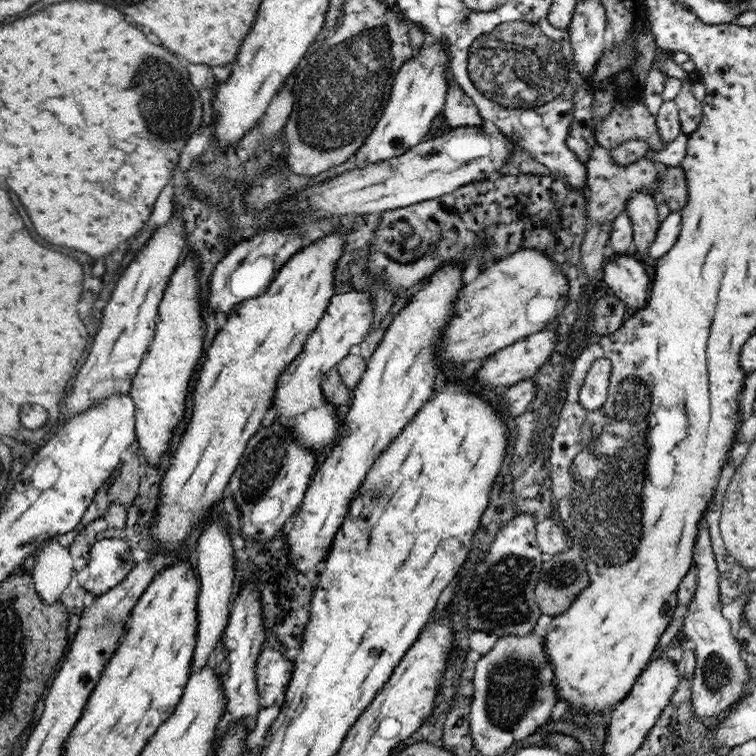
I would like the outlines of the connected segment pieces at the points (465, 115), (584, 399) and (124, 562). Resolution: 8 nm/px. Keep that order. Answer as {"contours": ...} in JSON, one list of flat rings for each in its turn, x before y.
{"contours":[[[454,82,449,85,445,107,441,115,450,129,466,126,478,127,481,130,484,122,473,100]],[[596,359,586,374,579,402,586,410,600,408,607,399,611,362,608,359]],[[102,539,91,546,86,568,78,575,80,584,100,596,118,586,135,565,131,546,122,539]]]}

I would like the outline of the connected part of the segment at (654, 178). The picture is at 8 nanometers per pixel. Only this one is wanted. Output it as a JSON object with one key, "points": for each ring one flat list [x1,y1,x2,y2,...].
{"points":[[599,144,591,150,589,159,585,163,587,168,587,217,586,230,590,230,594,224,606,224,606,221,612,221,627,206,630,197,635,192,641,190,651,192,657,188,661,180,662,169,666,167,663,163,656,160,656,156,650,159,646,156,636,160,627,166,615,163,611,154]]}

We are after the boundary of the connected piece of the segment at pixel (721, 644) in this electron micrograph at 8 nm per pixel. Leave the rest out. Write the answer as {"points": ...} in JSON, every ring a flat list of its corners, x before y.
{"points":[[702,516,699,523,699,533,695,542,693,561,697,568,697,589,693,599,687,606,682,630,696,648,695,670,693,671,691,684,691,699,694,707,694,715,698,719,706,717,718,718,724,716,734,703,745,696,746,684,748,684,748,668,742,659,743,650,739,642,732,636,733,628,728,618,723,615,719,595,719,574,712,546,710,546,710,532,708,524]]}

